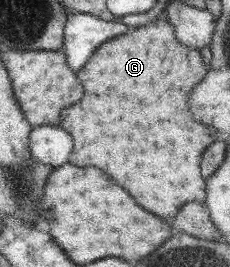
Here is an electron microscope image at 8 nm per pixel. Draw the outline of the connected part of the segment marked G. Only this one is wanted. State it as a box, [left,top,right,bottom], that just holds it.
[60,18,214,218]

